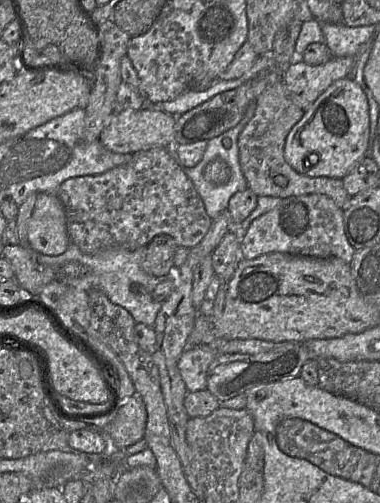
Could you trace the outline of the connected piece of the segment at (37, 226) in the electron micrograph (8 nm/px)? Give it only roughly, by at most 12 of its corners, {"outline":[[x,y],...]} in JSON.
{"outline":[[56,192],[38,193],[27,244],[45,255],[68,248]]}

